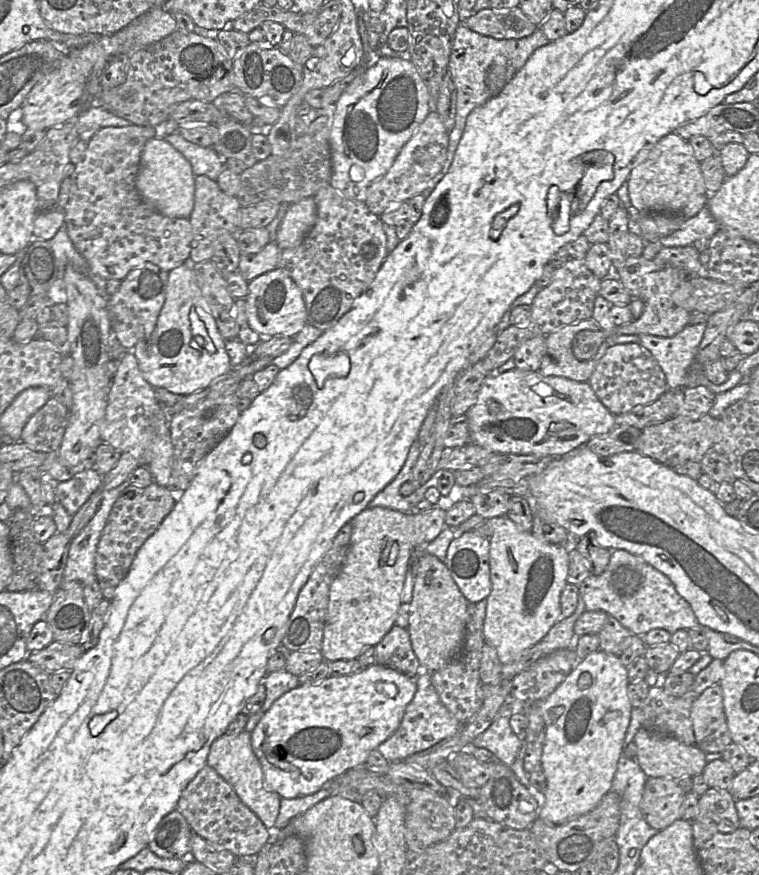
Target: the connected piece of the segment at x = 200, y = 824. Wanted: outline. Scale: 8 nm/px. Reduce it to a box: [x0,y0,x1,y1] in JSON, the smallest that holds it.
[177,764,270,858]

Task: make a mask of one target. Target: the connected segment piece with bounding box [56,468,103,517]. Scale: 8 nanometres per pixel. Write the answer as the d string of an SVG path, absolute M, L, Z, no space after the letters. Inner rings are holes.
M84 469L70 480L56 485L56 501L73 517L89 497L101 487L102 481L103 476L96 469Z

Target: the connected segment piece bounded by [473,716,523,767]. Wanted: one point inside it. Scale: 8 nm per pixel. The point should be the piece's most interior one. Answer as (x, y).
(499, 738)

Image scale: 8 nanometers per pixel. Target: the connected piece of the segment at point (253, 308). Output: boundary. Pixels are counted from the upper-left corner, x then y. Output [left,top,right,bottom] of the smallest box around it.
[246,268,307,337]

